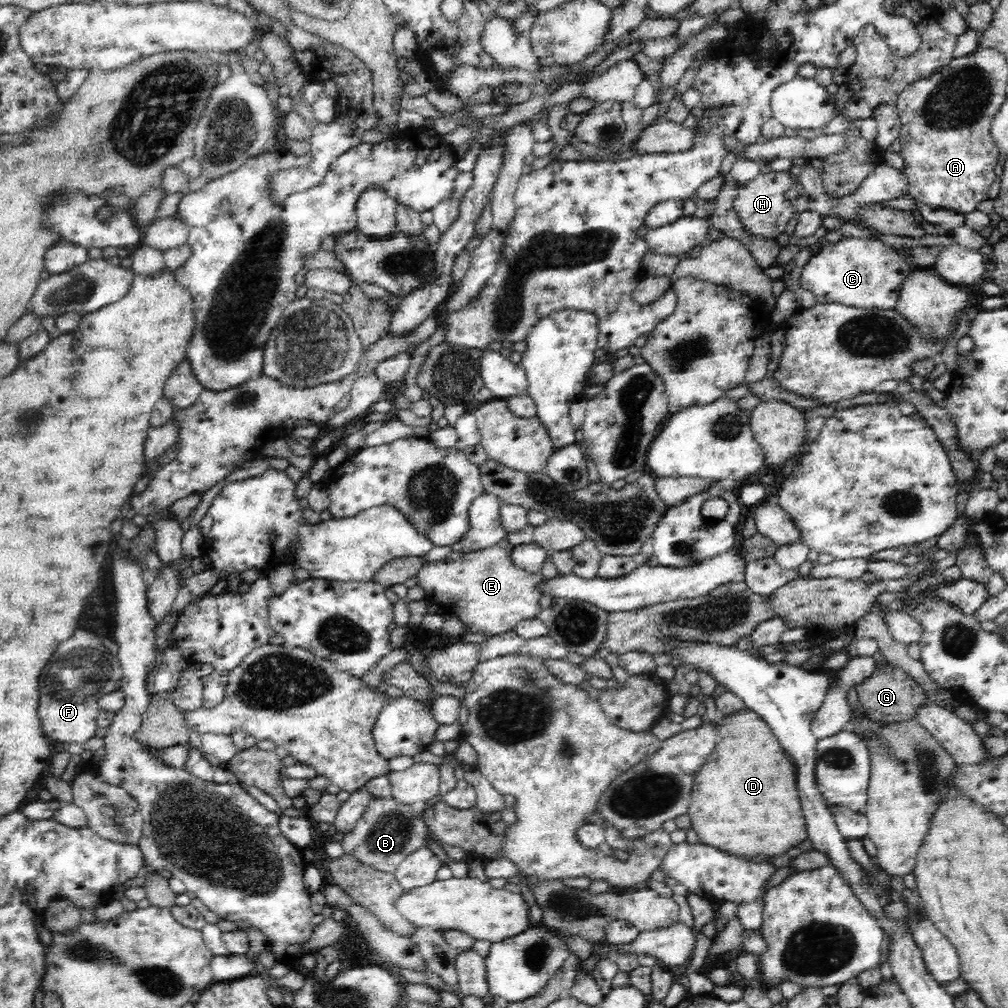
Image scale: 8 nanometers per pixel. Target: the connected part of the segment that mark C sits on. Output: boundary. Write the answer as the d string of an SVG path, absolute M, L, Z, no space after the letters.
M844 237L813 254L804 265L799 279L801 287L812 292L818 303L892 310L897 306L902 281L913 270L914 267L901 258L899 250L878 239Z

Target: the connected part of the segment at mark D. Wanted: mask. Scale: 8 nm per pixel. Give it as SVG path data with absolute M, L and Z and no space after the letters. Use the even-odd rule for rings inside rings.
M748 708L740 709L739 712L725 717L719 715L719 719L715 722L721 724L721 730L719 731L721 740L717 742L714 750L709 754L708 760L696 773L690 807L687 810L691 820L691 828L700 837L700 843L720 849L722 852L730 854L730 856L744 856L744 858L752 858L752 856L758 856L758 854L778 856L778 854L787 852L794 846L798 847L798 844L807 838L806 819L802 818L802 806L798 806L798 790L794 790L794 770L790 770L792 762L786 762L786 754L784 754L778 738L775 738L774 734L771 733L770 726L763 722L756 712Z

